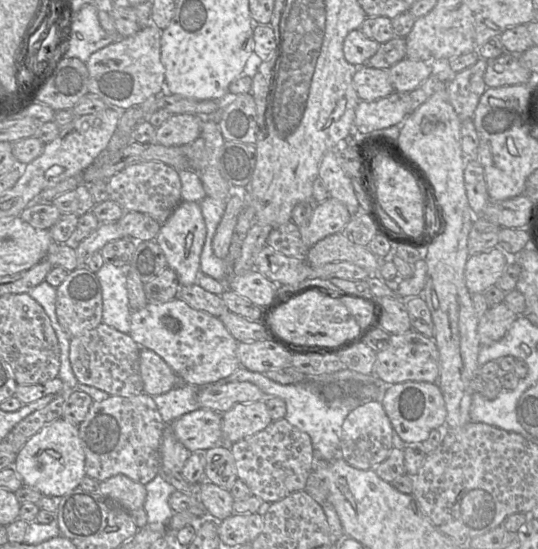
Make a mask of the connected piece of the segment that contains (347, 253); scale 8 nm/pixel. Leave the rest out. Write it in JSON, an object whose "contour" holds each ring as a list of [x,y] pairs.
{"contour":[[[341,232],[330,235],[309,249],[306,262],[317,268],[336,262],[349,262],[368,271],[378,274],[381,259],[377,258],[368,247],[351,242]]]}

